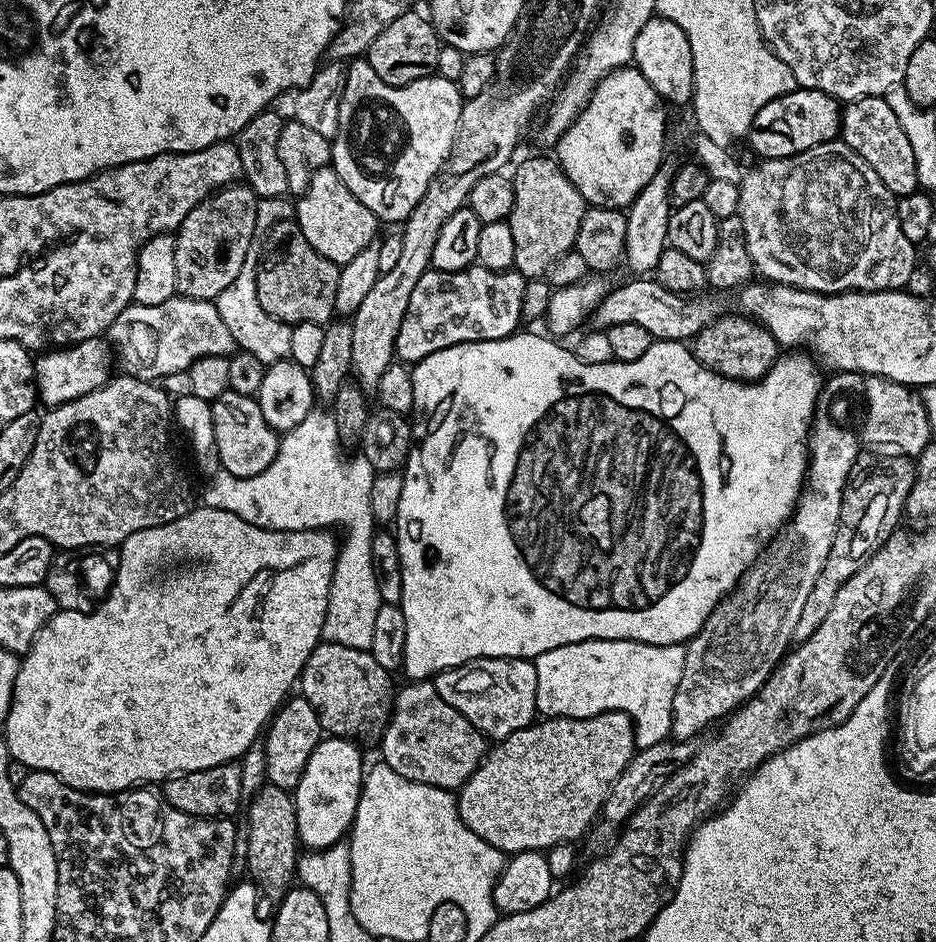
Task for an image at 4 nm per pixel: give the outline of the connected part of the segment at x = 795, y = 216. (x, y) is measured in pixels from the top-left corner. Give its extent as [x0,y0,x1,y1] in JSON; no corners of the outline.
[739,138,917,292]

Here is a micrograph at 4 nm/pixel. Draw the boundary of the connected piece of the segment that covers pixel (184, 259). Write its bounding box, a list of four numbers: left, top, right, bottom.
[174,182,258,301]

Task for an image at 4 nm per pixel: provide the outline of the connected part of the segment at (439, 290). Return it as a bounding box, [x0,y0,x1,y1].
[396,266,526,366]

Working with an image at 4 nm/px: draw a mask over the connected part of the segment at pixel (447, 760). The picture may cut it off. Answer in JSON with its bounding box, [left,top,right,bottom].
[380,679,489,790]

